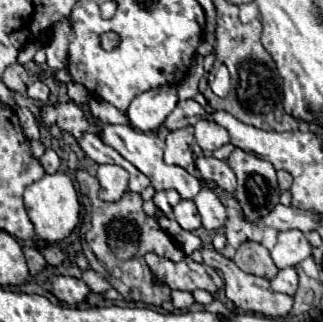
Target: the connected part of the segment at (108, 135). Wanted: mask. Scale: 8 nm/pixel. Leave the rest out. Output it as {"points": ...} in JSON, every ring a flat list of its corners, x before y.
{"points":[[103,124,101,126,101,132,99,132,99,138,105,146,111,146,113,150,117,150,125,160,129,160,133,166,137,166,149,180,151,180,151,186,155,190,167,190,167,188,173,188,181,194,181,198,195,198,201,190,201,180,191,176,187,170,183,170,181,166,167,166,163,162,163,148,165,148,165,142,157,136,157,134,145,134,145,132,139,132,135,128,131,128,129,124,121,126,121,124]]}

